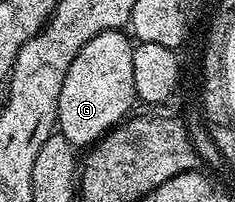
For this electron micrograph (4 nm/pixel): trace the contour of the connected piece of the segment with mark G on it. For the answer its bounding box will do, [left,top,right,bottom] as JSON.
[56,30,137,148]

